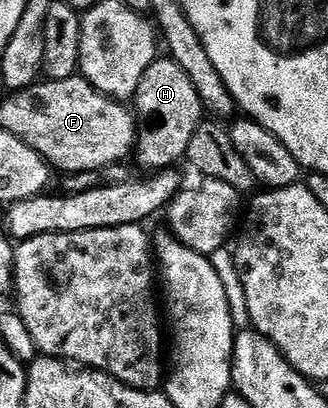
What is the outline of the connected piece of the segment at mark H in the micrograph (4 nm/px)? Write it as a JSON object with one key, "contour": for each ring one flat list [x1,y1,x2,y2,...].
{"contour":[[159,57,140,77,140,85,132,100,136,115,144,124,144,130,138,136,136,159,150,173,157,173,173,168,174,163,182,163,186,157,188,141,192,141,192,133,204,121,204,108,200,101,200,93,196,93,196,85,188,81,188,73,176,65,169,57]]}

